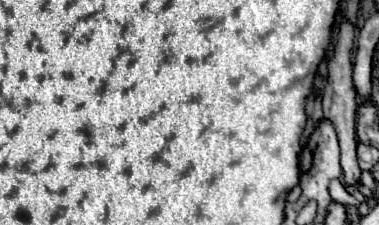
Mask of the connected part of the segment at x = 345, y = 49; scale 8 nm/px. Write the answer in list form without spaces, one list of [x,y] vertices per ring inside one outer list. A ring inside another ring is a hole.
[[[343,18],[337,32],[337,42],[333,44],[333,56],[327,62],[327,84],[323,88],[323,112],[325,116],[335,124],[337,138],[341,144],[341,168],[343,168],[343,182],[345,186],[355,186],[361,176],[361,168],[357,164],[357,140],[355,140],[355,112],[357,112],[357,100],[355,100],[355,86],[351,80],[353,74],[353,38],[355,38],[355,24],[349,22],[349,18]]]

